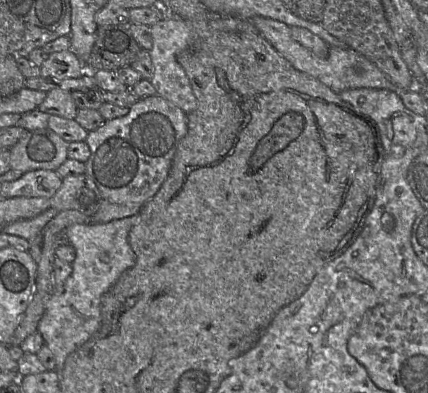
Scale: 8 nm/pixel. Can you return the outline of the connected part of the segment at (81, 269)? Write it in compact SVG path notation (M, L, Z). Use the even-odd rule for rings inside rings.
M137 213L108 223L73 224L65 229L65 235L76 251L75 259L71 263L72 272L62 288L56 290L47 302L37 326L45 345L54 355L54 371L58 374L68 356L99 329L102 297L122 273L135 264L136 256L129 245L128 235L139 221L140 215Z

